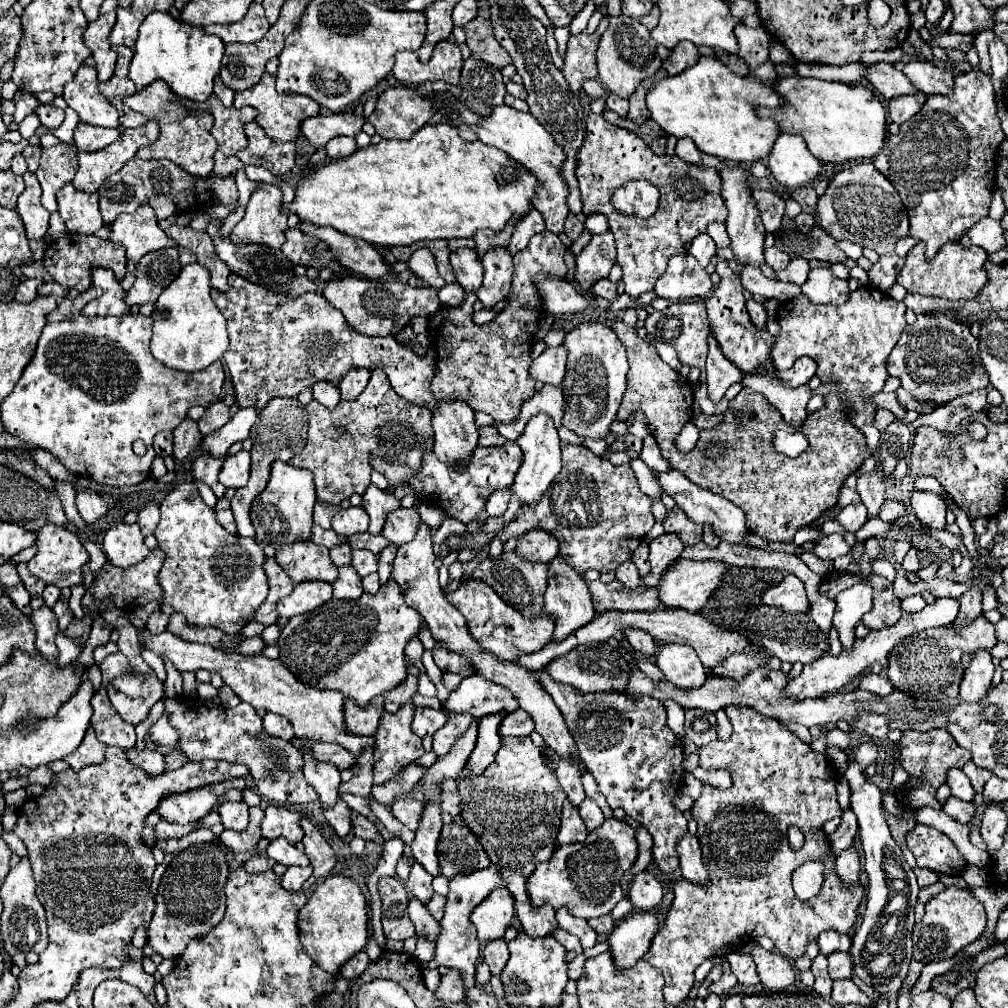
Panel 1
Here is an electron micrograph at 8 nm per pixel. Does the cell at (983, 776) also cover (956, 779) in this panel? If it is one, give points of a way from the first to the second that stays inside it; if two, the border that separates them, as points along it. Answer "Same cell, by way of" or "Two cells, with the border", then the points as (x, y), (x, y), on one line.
Two cells, with the border (961, 768), (964, 771), (964, 774), (970, 779), (970, 782), (972, 783), (972, 786), (974, 787), (974, 790), (977, 793)

